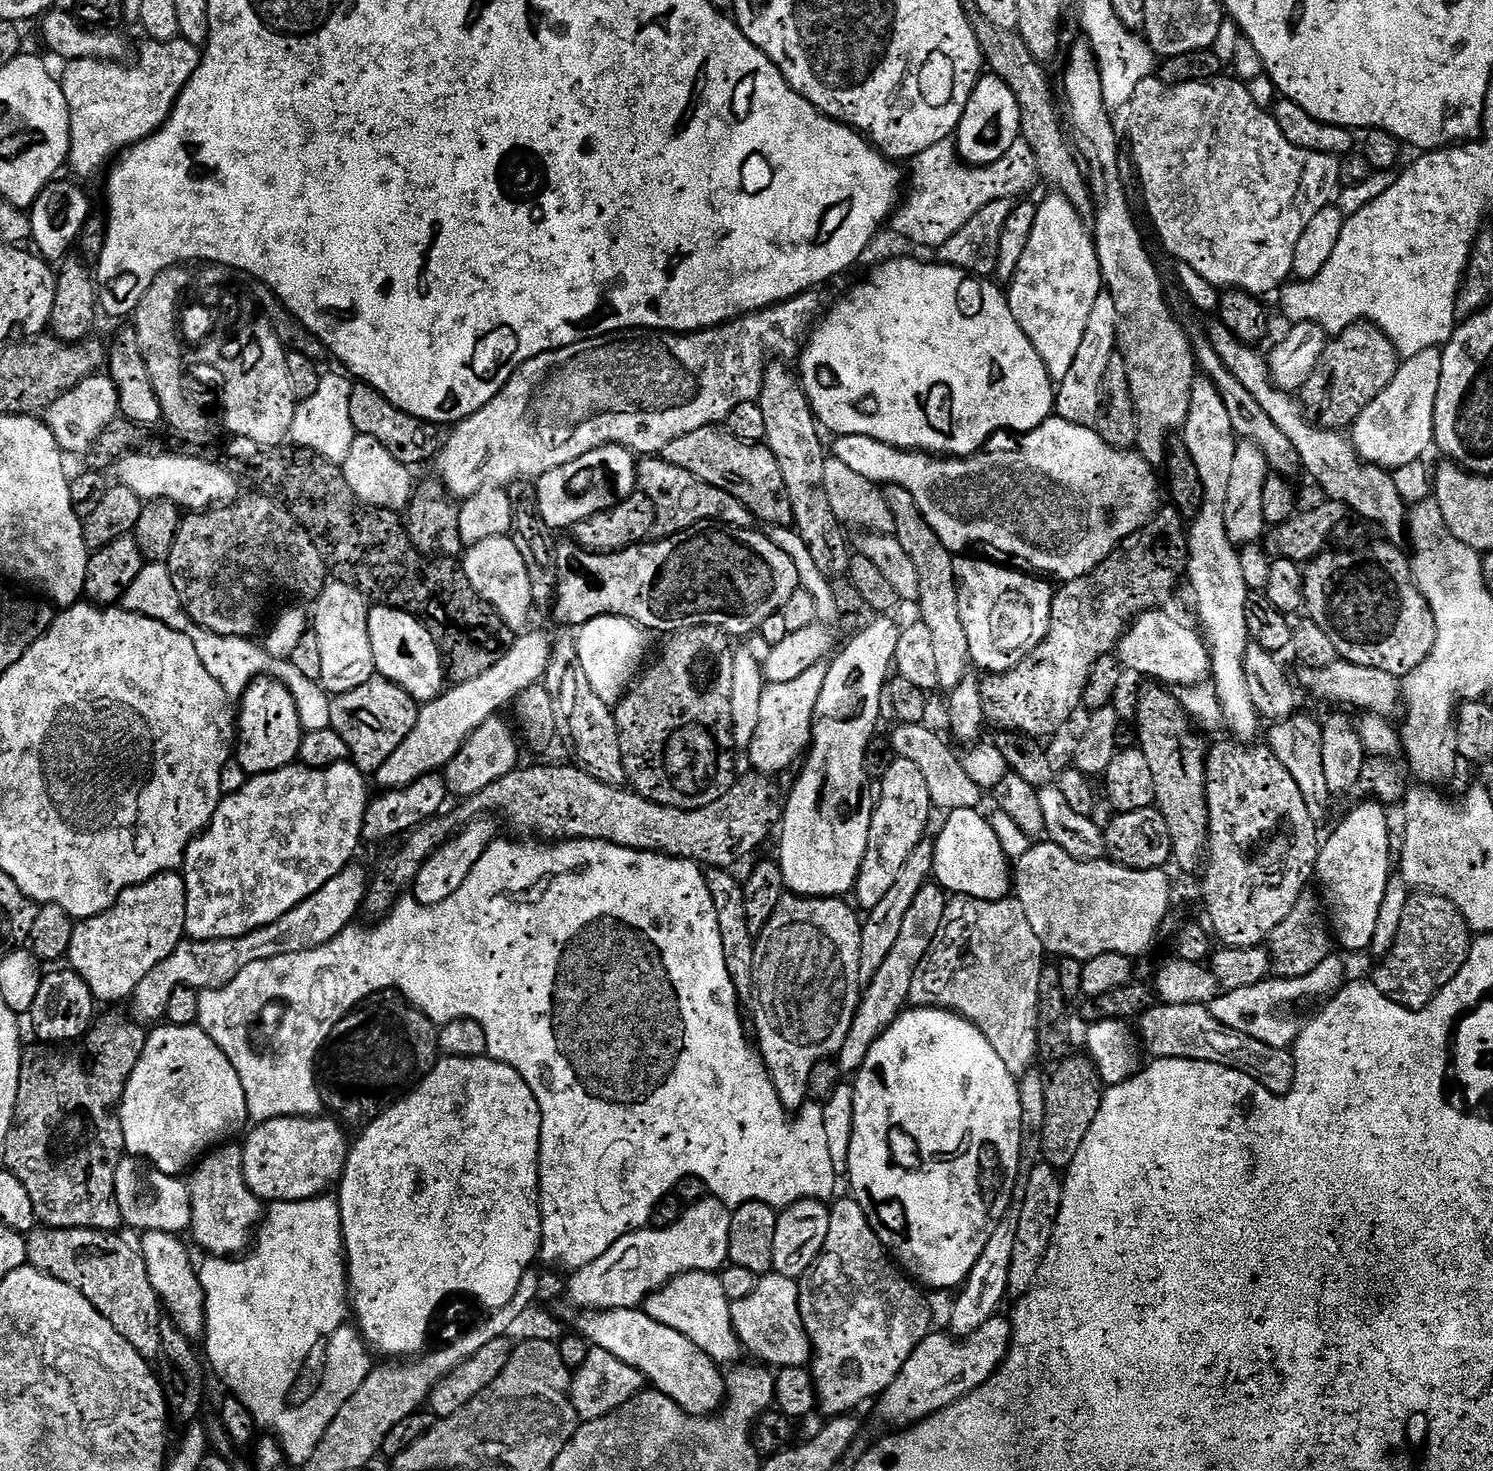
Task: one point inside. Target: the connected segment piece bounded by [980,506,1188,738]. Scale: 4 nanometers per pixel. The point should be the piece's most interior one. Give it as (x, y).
(1036, 697)

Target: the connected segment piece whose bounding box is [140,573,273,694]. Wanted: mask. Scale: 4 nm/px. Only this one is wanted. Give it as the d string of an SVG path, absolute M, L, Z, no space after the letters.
M169 573L166 574L166 578L154 578L152 608L146 608L140 615L152 617L156 621L162 621L164 625L170 626L171 629L188 634L194 642L195 650L198 651L203 666L229 693L242 694L252 680L257 677L256 668L273 663L272 655L263 648L263 645L249 637L234 638L233 636L216 635L196 626L181 606L178 592L174 588L173 579L170 578Z

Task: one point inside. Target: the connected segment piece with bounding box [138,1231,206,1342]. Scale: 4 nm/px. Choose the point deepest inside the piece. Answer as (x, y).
(169, 1268)

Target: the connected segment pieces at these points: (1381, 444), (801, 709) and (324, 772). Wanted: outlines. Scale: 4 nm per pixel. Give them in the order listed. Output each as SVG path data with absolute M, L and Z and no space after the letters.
M1440 348L1422 350L1420 354L1407 357L1401 363L1396 369L1394 378L1386 386L1386 390L1382 390L1382 394L1378 394L1378 398L1374 398L1374 402L1370 402L1370 406L1362 410L1356 423L1351 425L1350 439L1361 460L1377 464L1380 468L1393 470L1421 459L1425 455L1423 452L1428 447L1430 449L1433 447L1436 435L1436 399L1438 398L1438 382L1441 378L1442 351Z
M816 664L810 670L798 674L794 682L778 682L765 687L759 707L758 728L746 749L755 771L777 774L805 755L812 738L812 715L818 706L818 694L822 694L827 673L824 664Z
M345 762L335 764L329 768L306 768L303 766L289 766L279 768L273 772L264 772L260 776L253 776L245 779L244 783L236 792L229 792L220 801L220 805L214 810L212 821L207 828L200 833L196 839L188 843L188 848L184 851L184 866L182 875L186 886L186 926L184 931L187 939L190 940L233 940L242 938L262 926L270 926L270 922L278 922L282 914L290 914L294 906L298 906L310 894L322 890L330 878L353 863L356 847L362 844L362 826L364 825L364 811L368 809L370 791L364 785L365 773L359 772L355 764Z

